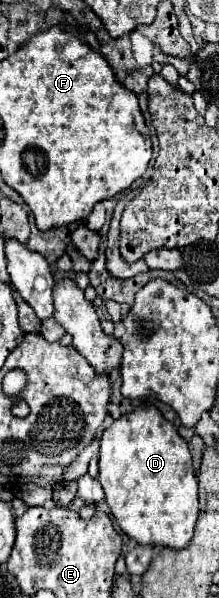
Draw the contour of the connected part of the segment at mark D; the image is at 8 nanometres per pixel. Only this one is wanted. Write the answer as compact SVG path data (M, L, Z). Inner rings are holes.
M139 406L101 434L99 482L119 528L137 544L185 548L199 518L197 476L187 442L155 406Z

